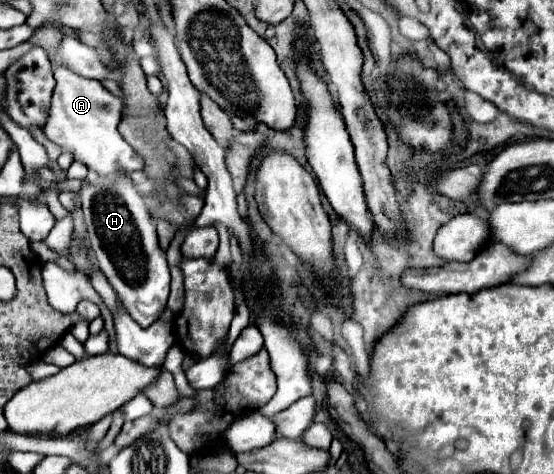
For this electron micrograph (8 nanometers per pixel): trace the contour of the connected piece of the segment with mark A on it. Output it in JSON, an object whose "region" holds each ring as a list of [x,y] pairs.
{"region":[[[53,64],[53,72],[57,86],[47,112],[47,122],[43,126],[45,136],[63,150],[69,150],[77,162],[95,170],[99,176],[143,170],[143,158],[123,140],[117,130],[121,122],[123,100],[105,90],[101,82],[83,78],[65,66]]]}

